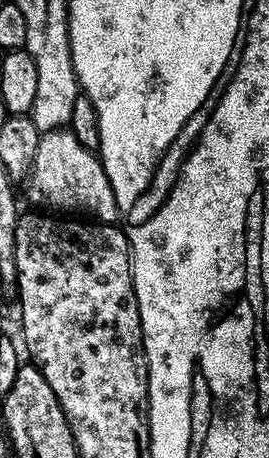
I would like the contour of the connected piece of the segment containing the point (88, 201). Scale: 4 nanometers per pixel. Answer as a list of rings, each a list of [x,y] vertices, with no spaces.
[[[69,128],[48,130],[39,137],[36,156],[24,185],[26,198],[34,205],[31,207],[61,212],[66,216],[85,216],[99,224],[119,221],[116,196],[102,167],[101,157],[84,148]]]

